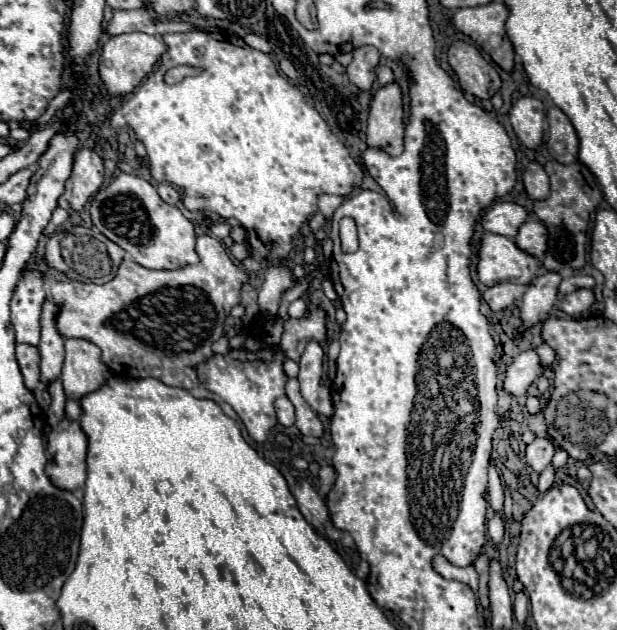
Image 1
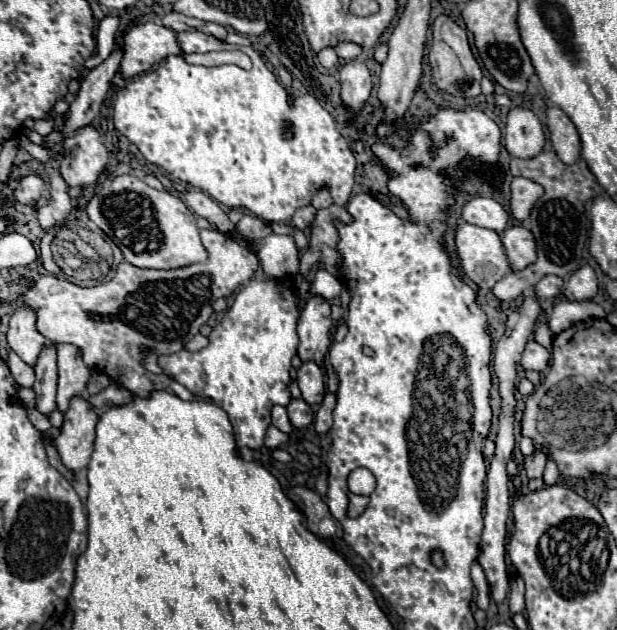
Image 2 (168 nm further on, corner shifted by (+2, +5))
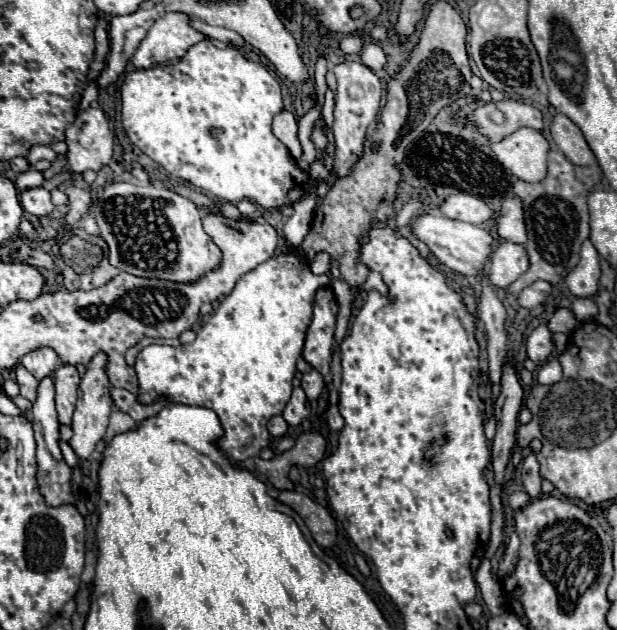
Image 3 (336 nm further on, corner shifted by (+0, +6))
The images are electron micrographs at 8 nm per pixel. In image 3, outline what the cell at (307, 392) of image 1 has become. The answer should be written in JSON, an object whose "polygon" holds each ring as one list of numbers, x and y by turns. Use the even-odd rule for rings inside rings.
{"polygon":[[310,370,308,374,302,376,302,388,310,400,316,400,324,390,324,378,320,376,320,372]]}

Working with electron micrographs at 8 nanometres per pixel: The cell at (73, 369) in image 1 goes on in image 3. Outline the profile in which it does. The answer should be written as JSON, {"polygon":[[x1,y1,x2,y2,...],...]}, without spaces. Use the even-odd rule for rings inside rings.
{"polygon":[[60,364,54,372,54,386,56,386,56,410,58,420,62,424,70,424,72,412,76,406,76,392,78,392,80,376,76,366,72,364]]}

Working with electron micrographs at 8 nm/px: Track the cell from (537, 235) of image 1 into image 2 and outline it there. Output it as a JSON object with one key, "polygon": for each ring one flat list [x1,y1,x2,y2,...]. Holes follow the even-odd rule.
{"polygon":[[512,225,502,233,502,247,512,271,522,271,536,261,536,245,532,233,520,225]]}

